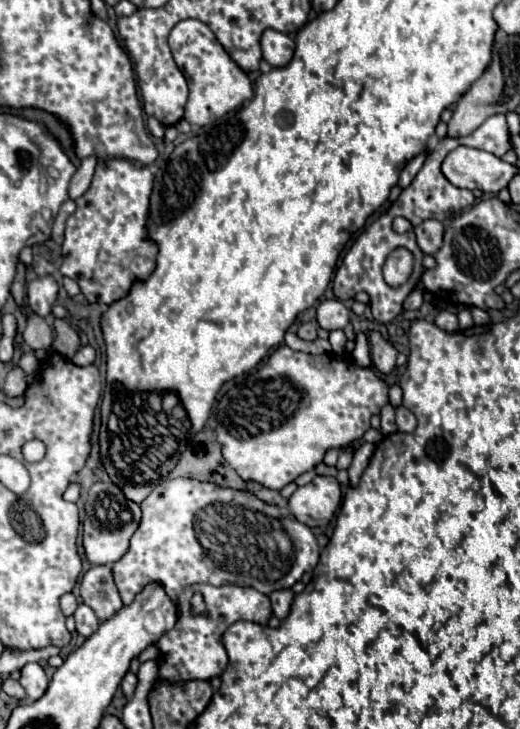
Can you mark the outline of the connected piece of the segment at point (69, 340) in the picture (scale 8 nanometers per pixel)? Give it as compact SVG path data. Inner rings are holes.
M55 320L55 342L53 348L61 354L65 354L67 358L73 358L75 352L79 350L81 340L79 334L65 322L65 320Z

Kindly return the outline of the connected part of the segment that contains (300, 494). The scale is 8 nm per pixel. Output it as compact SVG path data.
M315 476L289 498L291 514L309 528L327 526L341 504L341 486L333 476Z

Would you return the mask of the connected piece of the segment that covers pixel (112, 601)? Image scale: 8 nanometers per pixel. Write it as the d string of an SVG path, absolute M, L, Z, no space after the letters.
M91 566L81 580L81 596L93 608L99 622L113 618L121 610L121 596L115 588L109 566Z

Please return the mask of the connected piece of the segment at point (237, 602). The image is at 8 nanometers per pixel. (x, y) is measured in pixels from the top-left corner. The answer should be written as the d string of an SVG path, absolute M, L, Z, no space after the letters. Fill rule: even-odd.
M195 584L191 588L183 590L183 596L179 596L181 616L175 624L175 628L161 636L157 642L159 654L159 678L163 680L209 680L213 676L221 676L225 670L225 648L223 648L223 632L239 620L249 620L257 624L267 624L271 616L271 602L269 596L263 596L261 592L255 592L255 588L243 588L237 584L225 584L225 586L211 586L211 584ZM199 592L205 600L207 614L197 616L191 612L191 598Z

